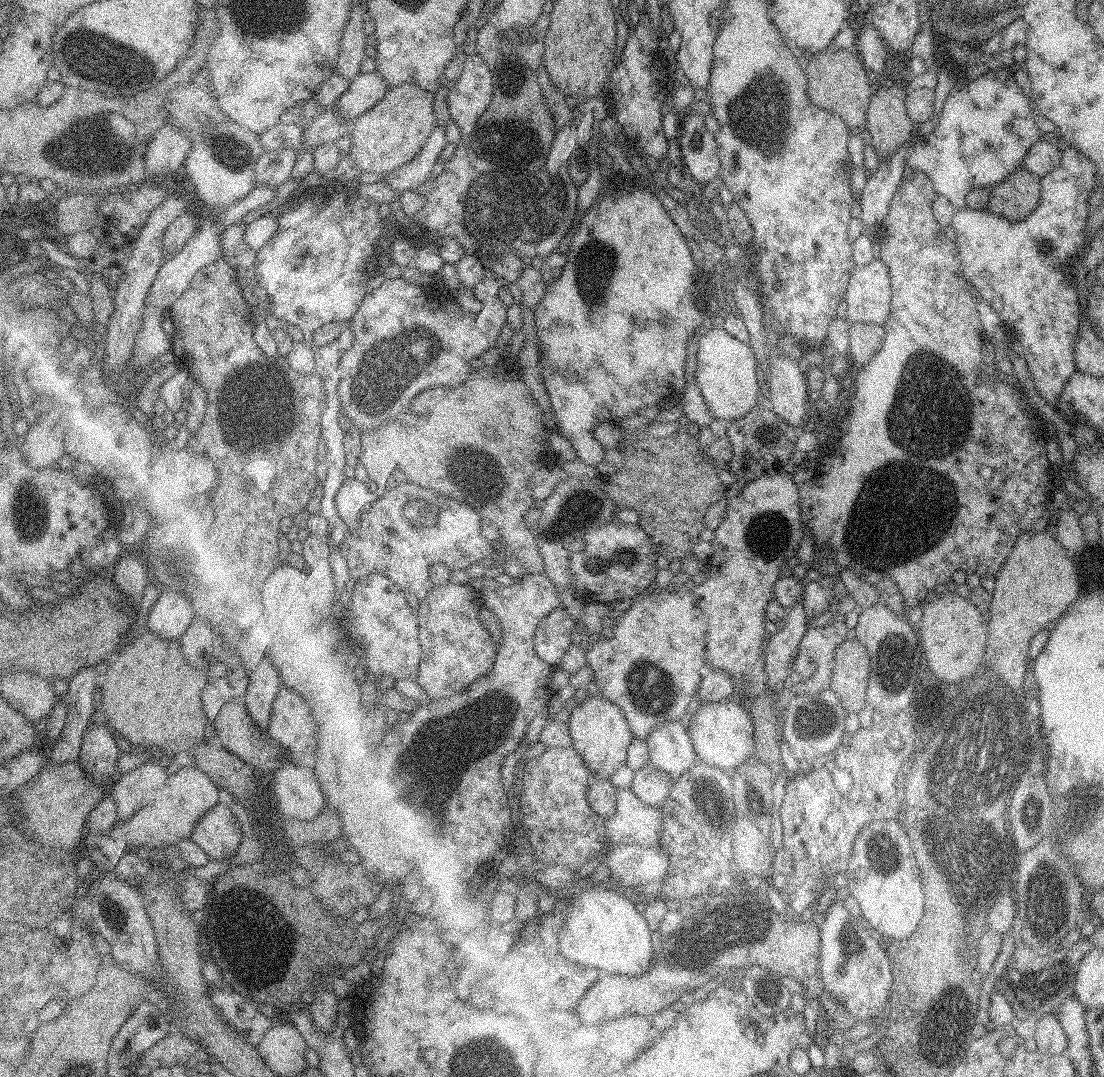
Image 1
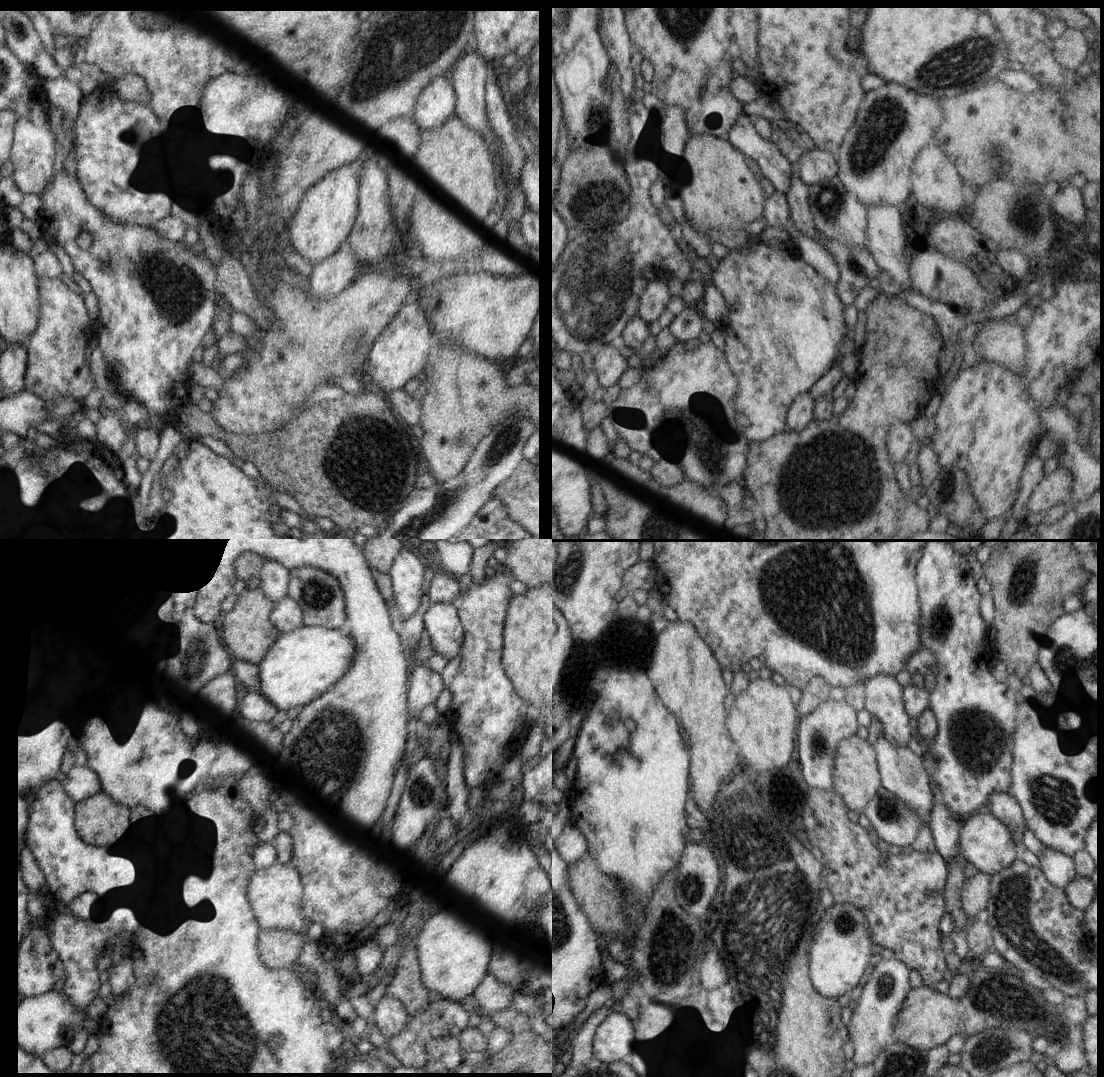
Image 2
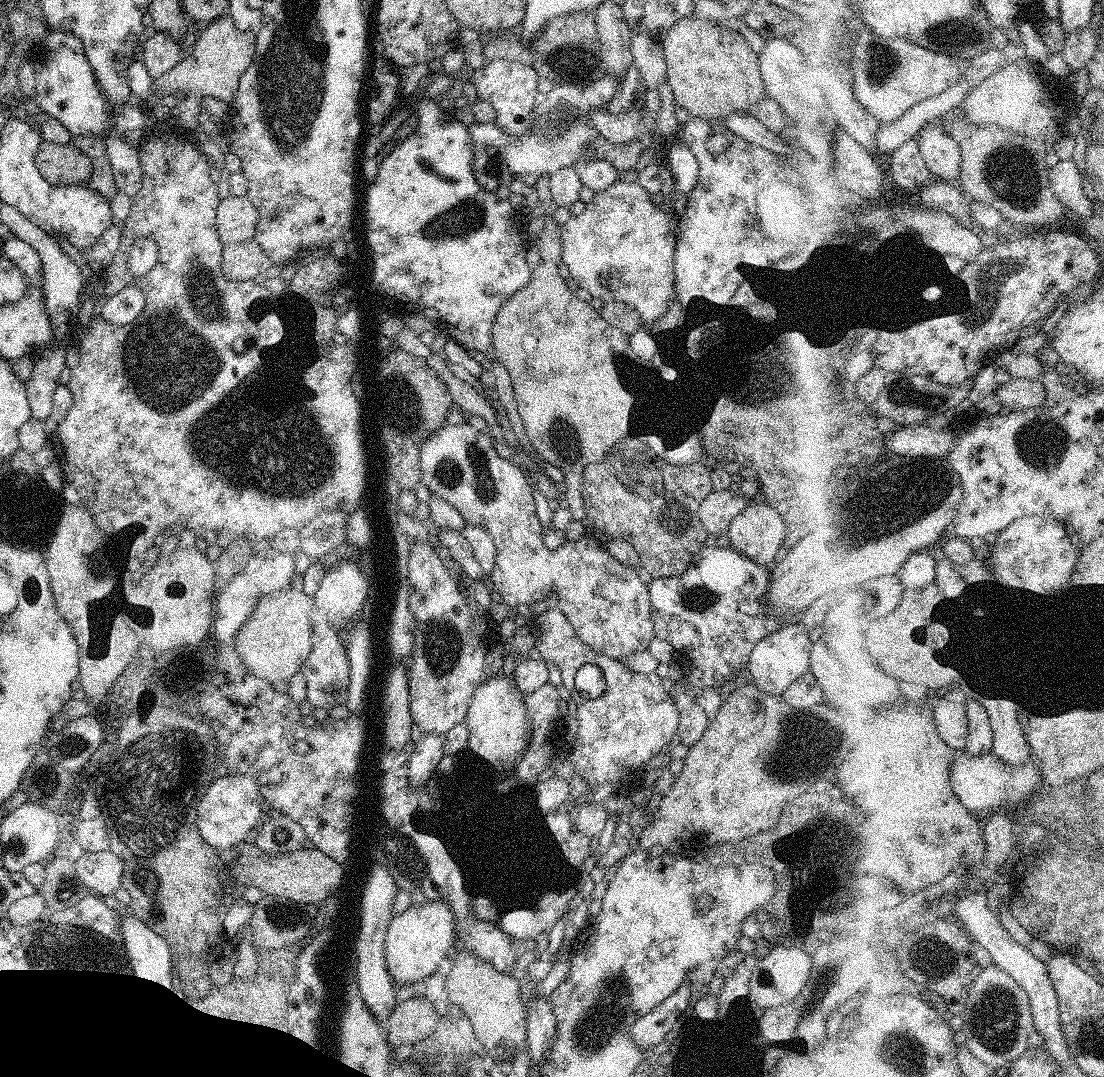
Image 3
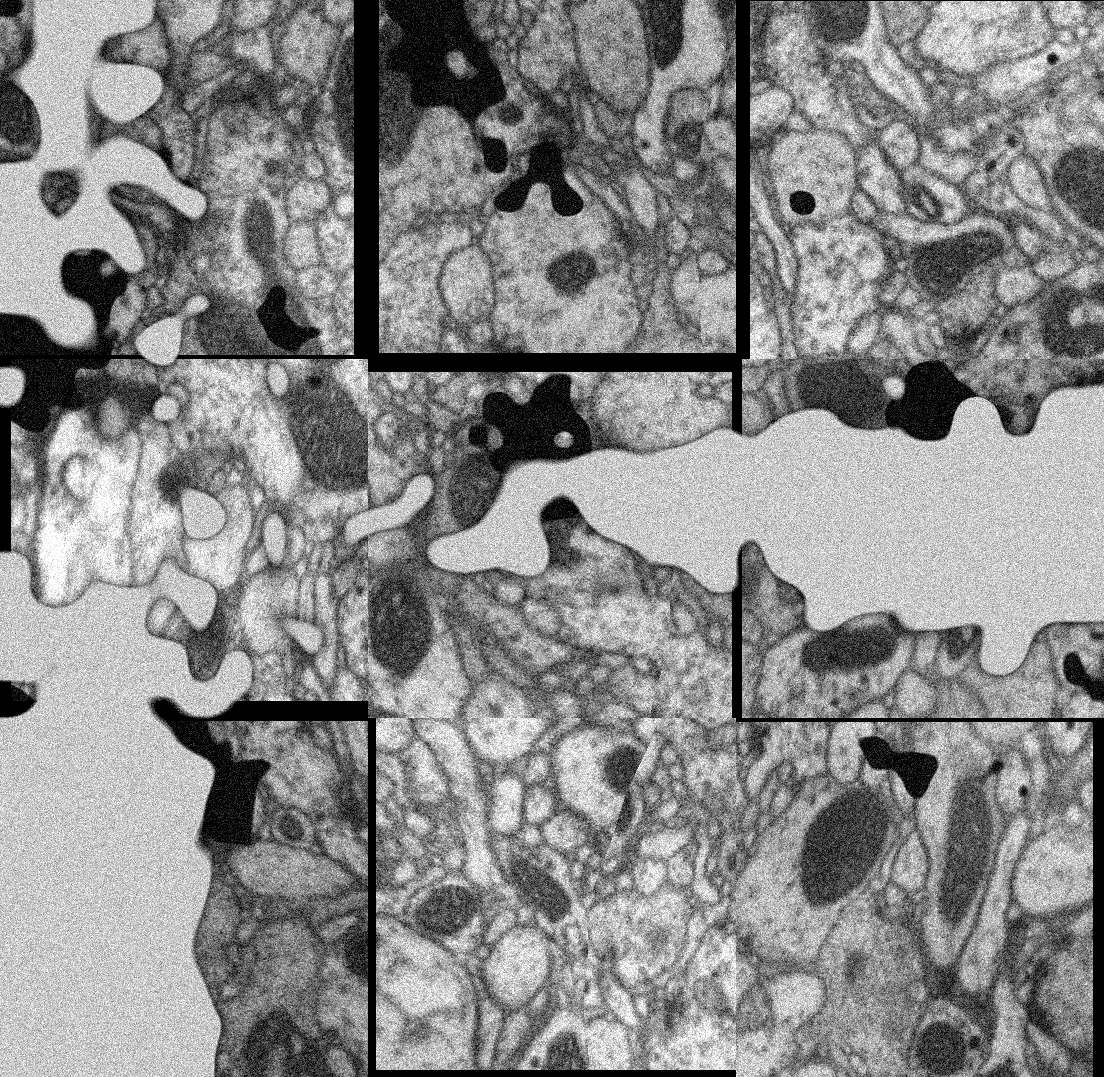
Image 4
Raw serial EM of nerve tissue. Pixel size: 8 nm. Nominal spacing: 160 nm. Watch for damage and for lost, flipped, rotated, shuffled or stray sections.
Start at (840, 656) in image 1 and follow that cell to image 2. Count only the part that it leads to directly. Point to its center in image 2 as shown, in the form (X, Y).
(856, 773)

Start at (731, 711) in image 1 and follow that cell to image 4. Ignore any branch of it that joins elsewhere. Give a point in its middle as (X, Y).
(385, 724)

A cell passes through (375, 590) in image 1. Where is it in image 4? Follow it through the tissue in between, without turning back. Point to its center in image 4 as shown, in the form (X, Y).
(810, 684)

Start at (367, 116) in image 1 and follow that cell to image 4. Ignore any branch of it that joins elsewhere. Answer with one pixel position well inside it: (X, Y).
(812, 169)

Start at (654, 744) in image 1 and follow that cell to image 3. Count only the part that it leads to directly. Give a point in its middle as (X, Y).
(424, 756)

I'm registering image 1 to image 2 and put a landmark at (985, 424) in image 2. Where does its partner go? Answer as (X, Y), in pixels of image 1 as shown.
(131, 371)

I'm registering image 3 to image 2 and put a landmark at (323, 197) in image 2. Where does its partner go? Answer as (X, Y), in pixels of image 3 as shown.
(781, 644)

